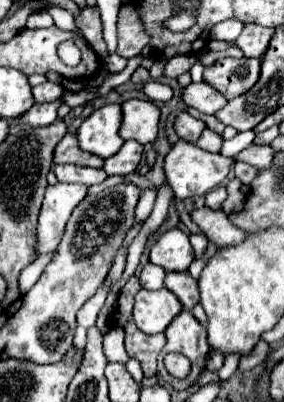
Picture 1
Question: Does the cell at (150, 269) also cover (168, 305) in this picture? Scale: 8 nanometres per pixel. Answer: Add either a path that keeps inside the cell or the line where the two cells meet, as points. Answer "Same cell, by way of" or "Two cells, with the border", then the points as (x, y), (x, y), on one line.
Two cells, with the border (142, 287), (145, 288), (145, 290), (152, 291), (160, 290), (161, 288), (165, 287)

